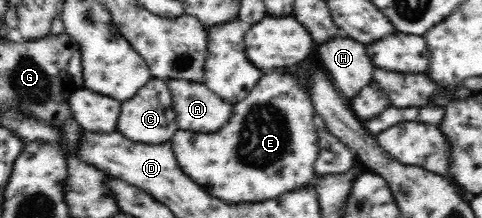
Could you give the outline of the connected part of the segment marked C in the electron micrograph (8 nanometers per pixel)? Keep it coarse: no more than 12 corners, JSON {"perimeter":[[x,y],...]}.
{"perimeter":[[153,77],[123,101],[117,131],[166,143],[180,129],[174,98]]}

